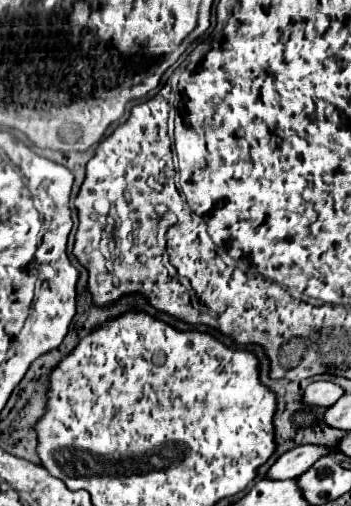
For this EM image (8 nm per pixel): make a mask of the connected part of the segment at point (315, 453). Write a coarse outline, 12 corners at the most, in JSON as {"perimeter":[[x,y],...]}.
{"perimeter":[[297,446],[265,474],[291,480],[327,456],[327,446]]}

